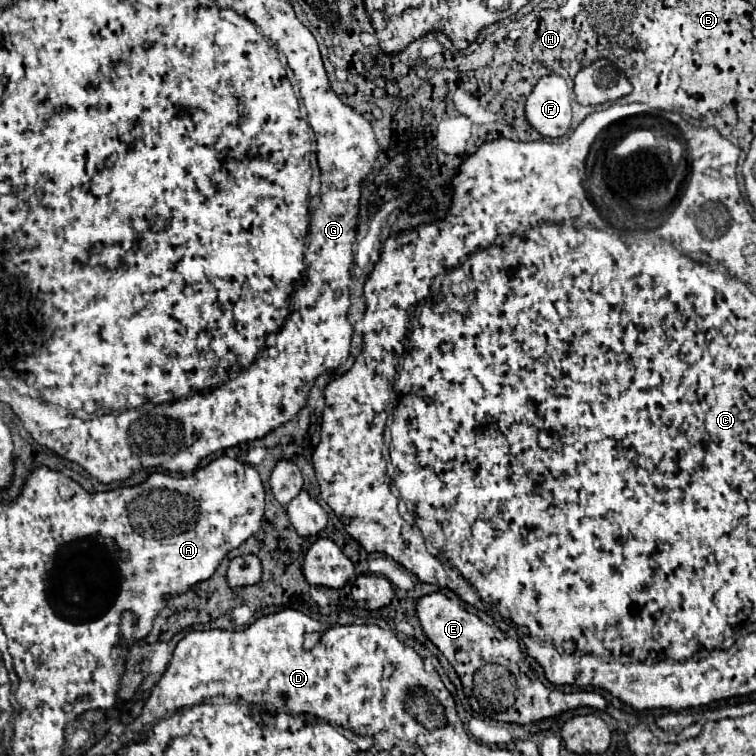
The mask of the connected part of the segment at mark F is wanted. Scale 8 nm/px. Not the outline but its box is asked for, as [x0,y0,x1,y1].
[525,77,571,137]

